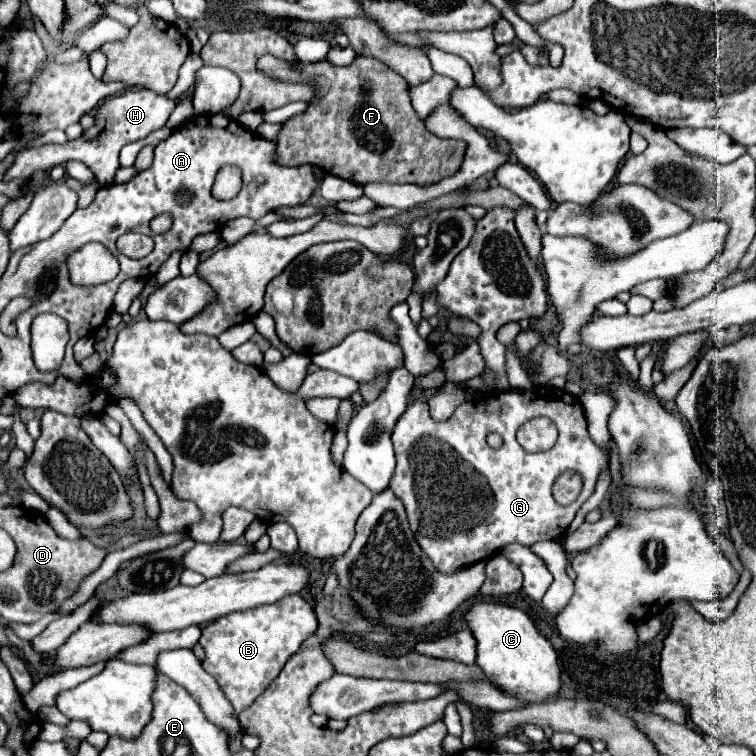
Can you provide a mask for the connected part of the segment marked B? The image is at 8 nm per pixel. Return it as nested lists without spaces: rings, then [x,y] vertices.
[[[300,595],[280,599],[280,603],[256,607],[252,611],[238,611],[204,625],[200,645],[206,651],[204,671],[218,679],[224,695],[236,709],[236,715],[252,705],[256,697],[278,677],[284,663],[300,645],[314,635],[318,619],[314,607]]]

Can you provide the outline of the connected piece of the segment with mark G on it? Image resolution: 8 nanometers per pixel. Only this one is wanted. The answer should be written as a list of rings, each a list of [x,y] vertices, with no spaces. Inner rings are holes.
[[[532,387],[530,391],[522,393],[502,391],[490,393],[488,397],[468,399],[468,403],[460,405],[448,421],[440,423],[430,419],[428,403],[414,401],[412,407],[408,407],[408,411],[400,417],[400,423],[396,423],[392,443],[396,451],[396,471],[390,481],[390,487],[404,501],[410,529],[418,545],[422,547],[426,557],[434,563],[434,567],[446,575],[458,571],[460,567],[478,563],[484,557],[490,559],[492,555],[496,555],[496,551],[500,551],[508,543],[520,543],[530,547],[538,541],[562,539],[576,511],[594,493],[600,469],[608,465],[608,455],[588,437],[586,417],[580,401],[566,391],[562,395],[558,389],[550,387]],[[534,417],[548,417],[552,419],[552,423],[556,423],[558,429],[556,445],[542,453],[526,453],[516,441],[516,431]],[[490,431],[500,433],[502,437],[500,449],[492,449],[486,443],[486,435]],[[470,433],[480,433],[472,447]],[[562,471],[576,471],[584,479],[584,489],[572,505],[558,505],[552,497],[552,485]]]

